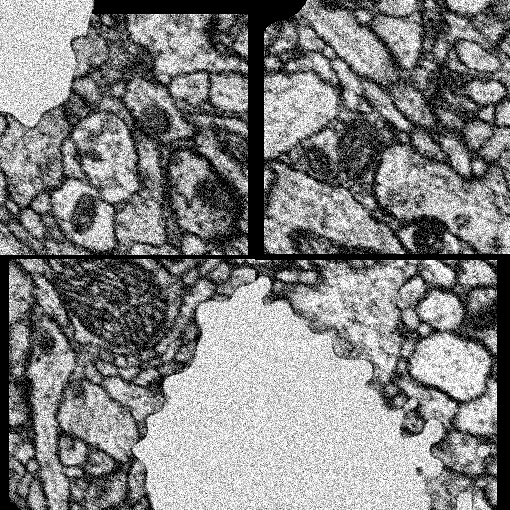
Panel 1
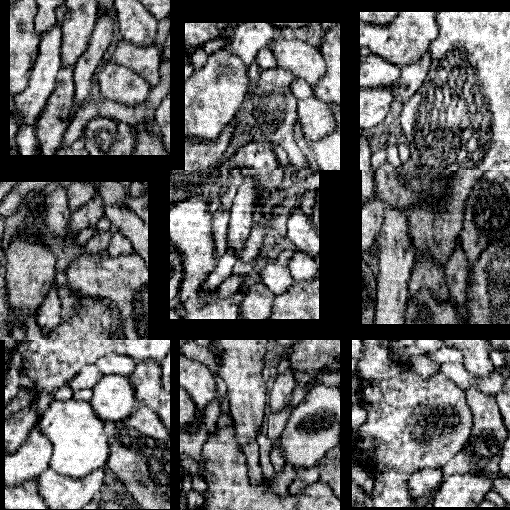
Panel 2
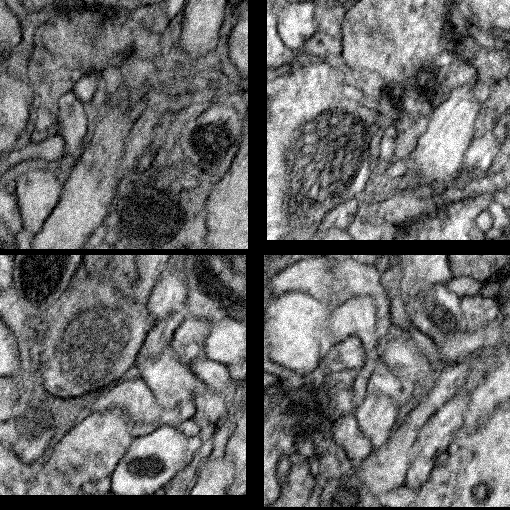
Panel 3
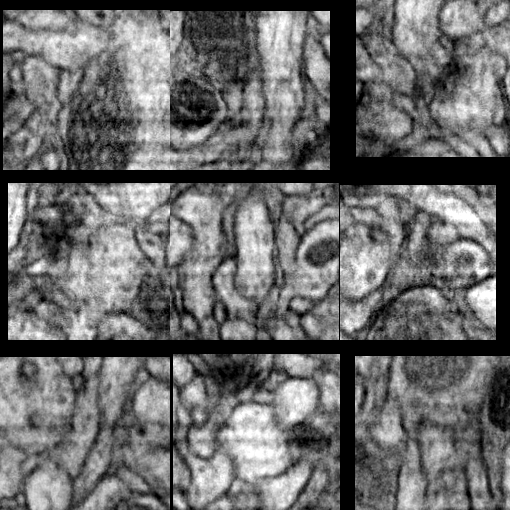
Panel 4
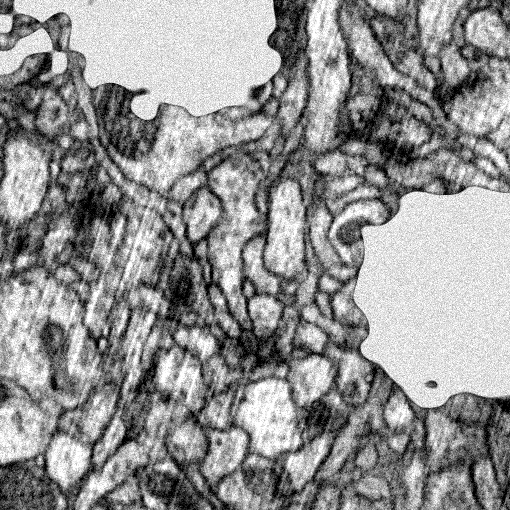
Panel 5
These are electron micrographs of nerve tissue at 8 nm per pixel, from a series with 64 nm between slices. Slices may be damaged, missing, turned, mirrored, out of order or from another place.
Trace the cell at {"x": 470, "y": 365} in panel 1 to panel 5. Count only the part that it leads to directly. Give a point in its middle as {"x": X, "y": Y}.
{"x": 264, "y": 408}

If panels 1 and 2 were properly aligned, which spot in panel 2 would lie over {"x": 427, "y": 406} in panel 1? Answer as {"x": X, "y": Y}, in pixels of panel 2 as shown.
{"x": 35, "y": 443}

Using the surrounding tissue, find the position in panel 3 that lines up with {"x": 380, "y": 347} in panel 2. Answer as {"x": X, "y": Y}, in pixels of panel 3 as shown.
{"x": 403, "y": 121}

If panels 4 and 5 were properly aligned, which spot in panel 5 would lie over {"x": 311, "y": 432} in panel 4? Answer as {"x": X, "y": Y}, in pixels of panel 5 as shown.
{"x": 330, "y": 409}

